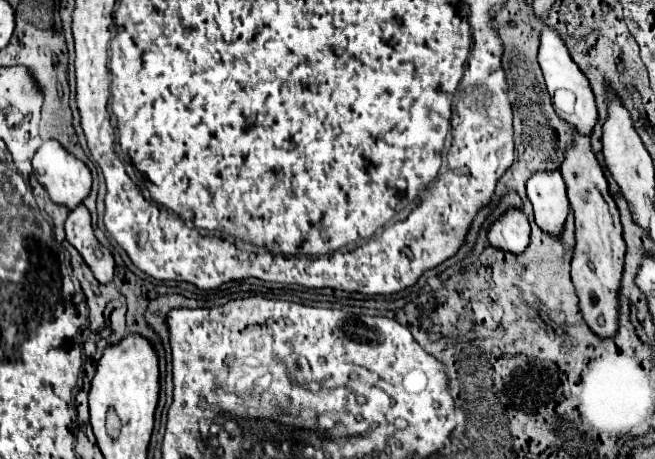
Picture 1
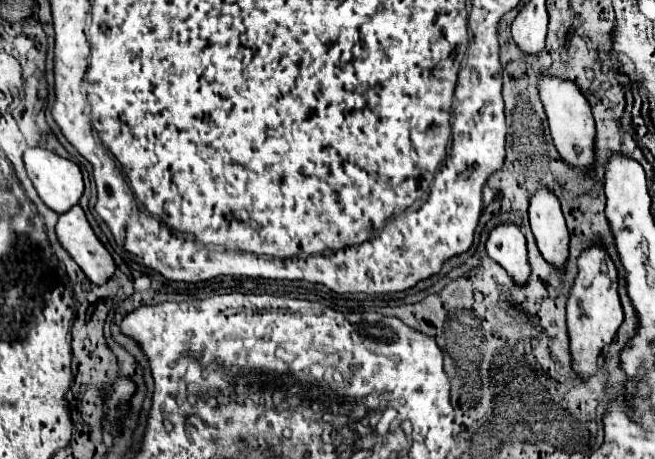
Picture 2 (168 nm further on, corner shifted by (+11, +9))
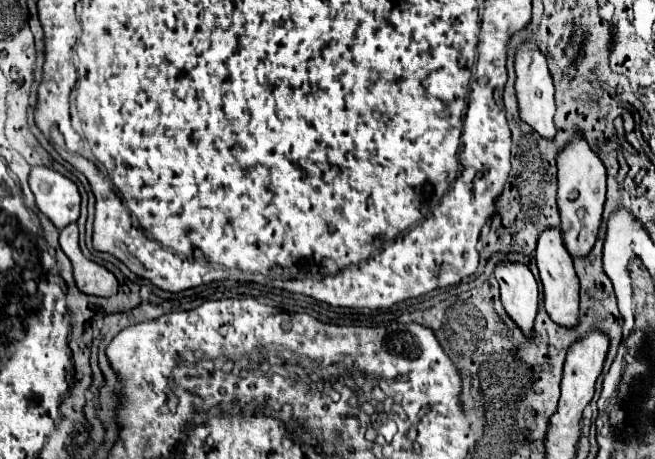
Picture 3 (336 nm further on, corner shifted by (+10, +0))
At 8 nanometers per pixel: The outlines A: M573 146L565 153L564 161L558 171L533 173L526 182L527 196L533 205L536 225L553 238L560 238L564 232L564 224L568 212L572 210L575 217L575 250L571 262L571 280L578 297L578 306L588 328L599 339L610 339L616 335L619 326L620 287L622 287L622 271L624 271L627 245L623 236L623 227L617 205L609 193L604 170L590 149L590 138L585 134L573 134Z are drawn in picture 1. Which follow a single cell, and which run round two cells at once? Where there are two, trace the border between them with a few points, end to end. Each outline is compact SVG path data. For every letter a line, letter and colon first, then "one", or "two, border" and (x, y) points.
A: two, border (559, 169), (566, 189), (571, 209)

